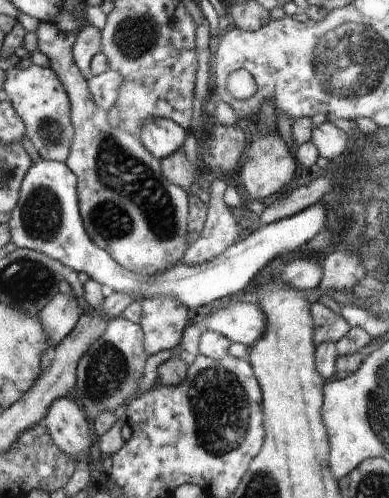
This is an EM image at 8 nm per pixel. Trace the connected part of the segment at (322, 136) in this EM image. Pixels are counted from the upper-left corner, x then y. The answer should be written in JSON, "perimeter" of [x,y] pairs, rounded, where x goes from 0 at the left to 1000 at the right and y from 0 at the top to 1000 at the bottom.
{"perimeter":[[[846,243],[805,257],[799,283],[812,291],[820,311],[843,323],[879,315],[895,293],[889,267]]]}

